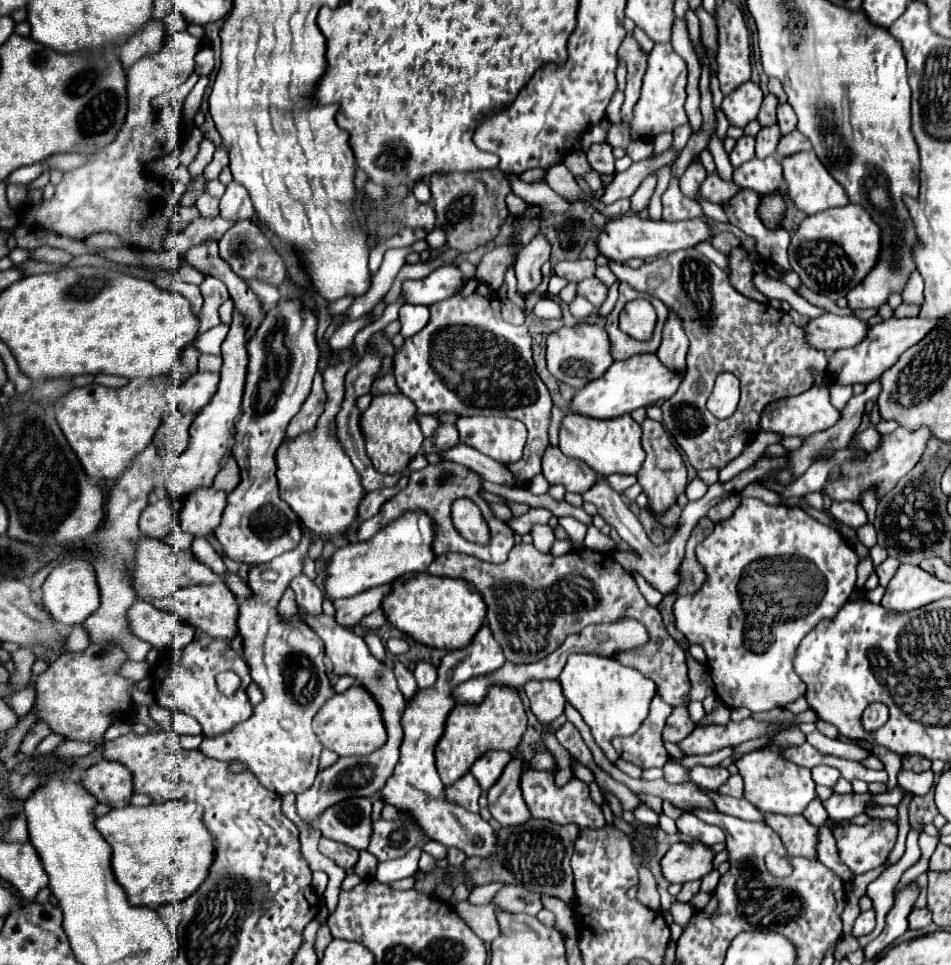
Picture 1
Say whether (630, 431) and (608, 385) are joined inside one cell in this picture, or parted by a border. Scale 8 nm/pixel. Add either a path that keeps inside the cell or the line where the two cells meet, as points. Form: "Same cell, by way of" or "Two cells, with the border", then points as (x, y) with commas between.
Two cells, with the border (568, 411), (578, 412), (579, 414), (590, 416), (591, 418), (600, 419), (616, 418), (617, 416), (622, 416), (623, 414), (630, 414)

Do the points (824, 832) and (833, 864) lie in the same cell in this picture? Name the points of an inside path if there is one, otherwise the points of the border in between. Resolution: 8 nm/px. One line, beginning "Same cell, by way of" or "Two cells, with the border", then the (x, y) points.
Same cell, by way of (826, 858)

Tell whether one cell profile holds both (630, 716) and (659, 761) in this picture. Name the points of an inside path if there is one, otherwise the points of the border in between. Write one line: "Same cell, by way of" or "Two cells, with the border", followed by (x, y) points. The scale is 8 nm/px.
Two cells, with the border (611, 746), (613, 738), (632, 736), (637, 732), (647, 719), (652, 699), (656, 695)

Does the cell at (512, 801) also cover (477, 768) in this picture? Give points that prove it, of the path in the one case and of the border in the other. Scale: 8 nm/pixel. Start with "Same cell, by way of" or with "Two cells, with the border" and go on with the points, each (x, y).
Two cells, with the border (486, 794), (493, 787), (493, 784), (497, 783), (507, 764), (512, 760), (513, 754)

